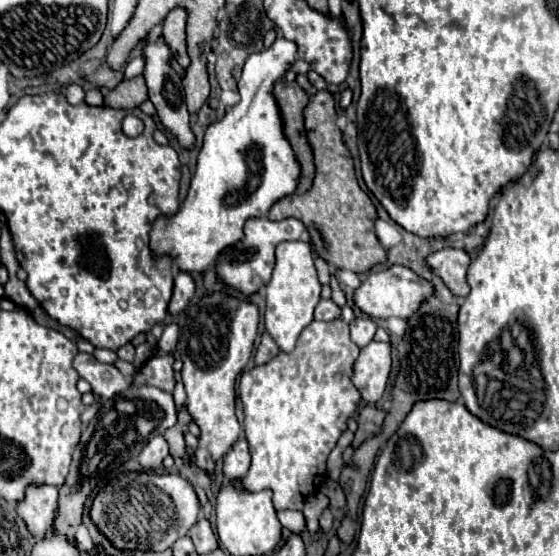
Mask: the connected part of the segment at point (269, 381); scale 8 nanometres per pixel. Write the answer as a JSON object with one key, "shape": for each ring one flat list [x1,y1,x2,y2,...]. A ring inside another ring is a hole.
{"shape":[[341,319,337,321,311,321,299,335,297,339,297,345,291,353,279,353,277,357,273,357,269,363,265,365,257,365,253,367,251,371,245,371,239,379,239,397,243,401,243,411,245,411,245,437,249,441,249,451,251,451,251,467,247,471,247,475,241,479,241,487,247,489,247,491,263,491,263,489,271,489,273,491,273,505,275,509,303,509,303,503,305,503,305,497,315,493,319,483,323,477,325,477,325,463,327,463,327,457,331,453,331,449,335,447,337,439,341,437,341,433,347,429,347,421,357,413,357,407,361,403,361,393,355,389,355,385,351,383,351,373,353,373,353,365,359,357,359,347,351,341,349,337,349,325]]}

